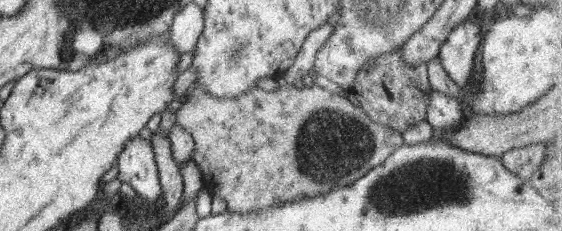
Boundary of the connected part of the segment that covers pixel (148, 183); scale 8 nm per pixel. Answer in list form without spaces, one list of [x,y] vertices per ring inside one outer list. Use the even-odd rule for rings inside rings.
[[[132,137],[118,155],[116,166],[119,181],[129,183],[149,205],[159,203],[162,189],[151,141]]]

